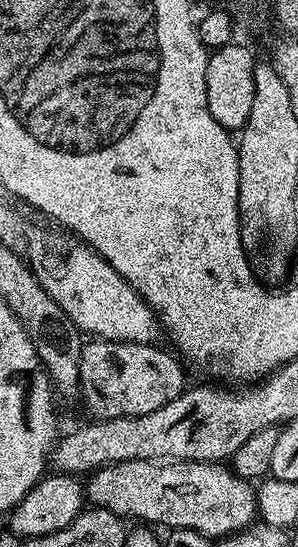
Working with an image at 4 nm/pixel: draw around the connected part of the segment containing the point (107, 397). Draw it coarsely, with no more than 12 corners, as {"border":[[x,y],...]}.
{"border":[[85,343],[80,390],[93,417],[150,414],[186,391],[171,351]]}

